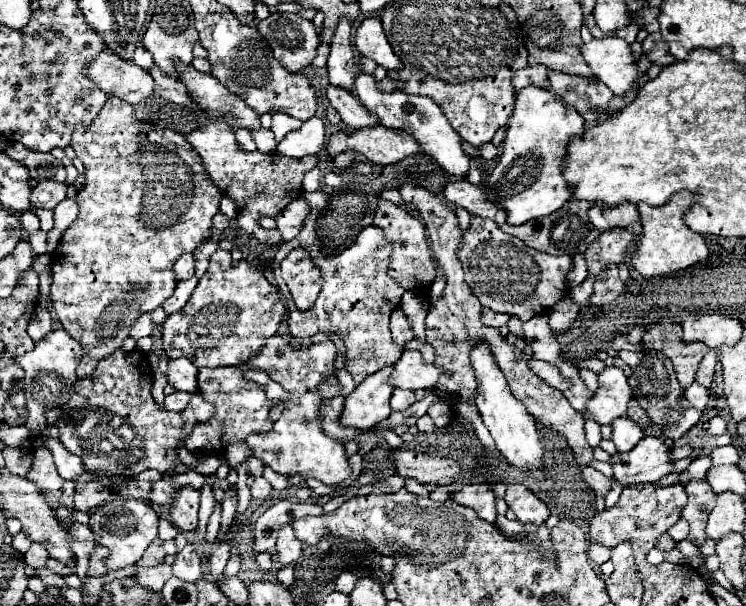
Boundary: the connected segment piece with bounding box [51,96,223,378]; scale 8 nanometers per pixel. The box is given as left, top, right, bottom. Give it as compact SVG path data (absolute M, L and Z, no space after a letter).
M117 96L107 98L91 124L77 126L71 146L85 166L85 186L75 198L79 216L65 230L53 252L51 300L63 328L83 346L77 378L85 378L97 368L101 358L113 354L123 344L143 312L159 308L173 296L177 286L173 262L181 254L193 252L209 236L211 218L219 212L223 194L213 186L201 158L185 142L183 134L137 120L135 108Z

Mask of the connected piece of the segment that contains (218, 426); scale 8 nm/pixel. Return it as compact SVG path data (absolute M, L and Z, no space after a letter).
M219 366L219 368L205 368L205 370L199 368L199 386L203 398L215 404L215 414L213 418L209 418L209 422L197 426L197 430L193 430L193 434L189 436L187 448L191 452L201 454L201 450L203 452L209 450L205 454L221 454L221 450L227 448L227 444L233 440L245 440L247 434L251 432L271 430L273 422L269 420L269 408L273 404L267 400L265 390L259 384L249 382L243 376L241 366Z

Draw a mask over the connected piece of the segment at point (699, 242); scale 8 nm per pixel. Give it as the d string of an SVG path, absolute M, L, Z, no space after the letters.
M681 192L677 198L671 198L667 206L661 208L649 208L645 204L637 204L641 212L641 224L643 234L639 240L639 248L633 254L633 268L637 268L643 276L663 276L673 274L679 270L685 270L697 262L703 262L709 256L709 248L705 244L705 238L701 234L695 234L685 226L685 214L693 206L693 194Z

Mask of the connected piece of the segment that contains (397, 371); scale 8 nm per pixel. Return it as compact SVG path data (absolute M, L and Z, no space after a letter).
M405 350L395 362L389 384L405 390L431 390L441 376L441 366L427 364L417 350Z

